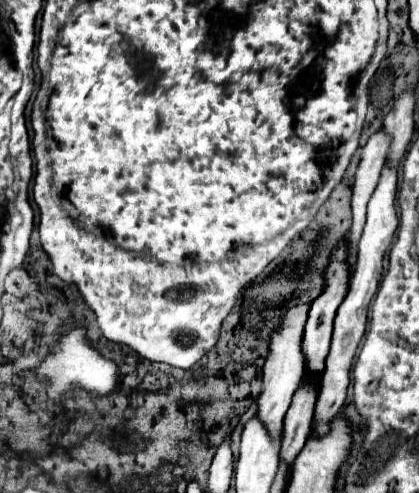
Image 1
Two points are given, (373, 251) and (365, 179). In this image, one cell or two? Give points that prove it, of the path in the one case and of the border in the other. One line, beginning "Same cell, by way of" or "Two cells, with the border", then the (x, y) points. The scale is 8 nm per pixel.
Two cells, with the border (351, 275), (353, 275), (355, 270), (358, 244), (367, 220), (367, 205), (378, 185), (382, 168), (386, 162)

